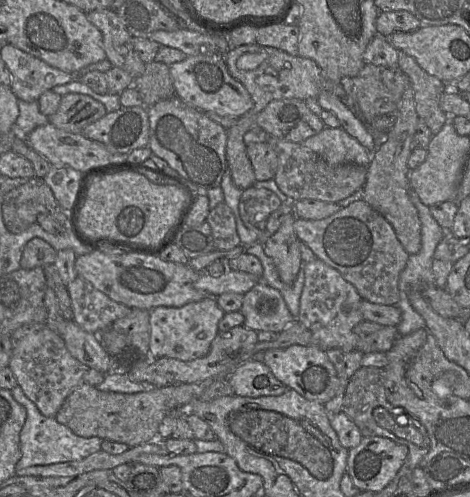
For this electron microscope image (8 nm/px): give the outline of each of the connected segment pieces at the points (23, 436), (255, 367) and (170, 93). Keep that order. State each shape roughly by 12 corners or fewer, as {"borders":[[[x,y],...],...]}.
{"borders":[[[16,385],[25,407],[16,469],[78,461],[102,450],[44,416]],[[259,360],[228,377],[234,395],[279,396],[288,388]],[[146,63],[132,86],[145,107],[175,96],[170,66]]]}

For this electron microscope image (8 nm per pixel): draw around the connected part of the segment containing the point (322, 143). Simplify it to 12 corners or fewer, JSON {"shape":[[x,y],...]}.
{"shape":[[342,127],[302,144],[332,165],[367,166],[372,155]]}

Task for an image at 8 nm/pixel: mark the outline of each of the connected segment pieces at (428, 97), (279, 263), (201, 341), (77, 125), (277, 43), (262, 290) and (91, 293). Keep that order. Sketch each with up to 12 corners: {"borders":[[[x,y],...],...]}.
{"borders":[[[403,52],[415,109],[432,134],[450,117],[439,100],[448,85]],[[288,215],[263,243],[280,280],[295,281],[304,264],[296,218]],[[215,297],[149,311],[149,355],[205,356],[225,312]],[[79,93],[62,96],[48,122],[81,133],[106,114],[105,106]],[[278,24],[257,30],[256,43],[298,55],[299,28]],[[262,281],[243,295],[243,326],[280,333],[296,320]],[[78,276],[66,288],[72,320],[98,334],[132,310]]]}

